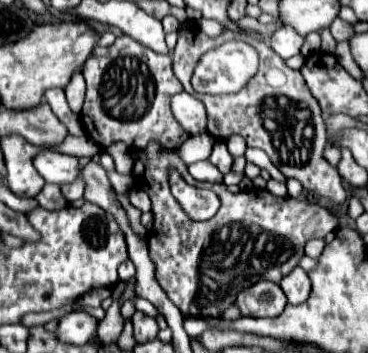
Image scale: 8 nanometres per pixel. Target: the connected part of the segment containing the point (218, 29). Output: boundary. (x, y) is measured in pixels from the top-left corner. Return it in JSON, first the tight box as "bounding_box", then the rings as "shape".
{"bounding_box":[197,18,227,36],"shape":[[[201,18],[197,24],[199,24],[199,28],[201,28],[207,36],[215,36],[215,34],[221,34],[223,30],[227,30],[227,26],[225,26],[225,24],[213,22],[211,18]]]}

